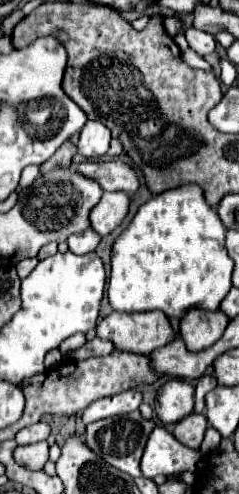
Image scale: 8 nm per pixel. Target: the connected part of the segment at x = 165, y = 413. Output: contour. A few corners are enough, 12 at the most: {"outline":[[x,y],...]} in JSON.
{"outline":[[168,379],[154,411],[164,425],[178,423],[194,407],[194,387]]}

